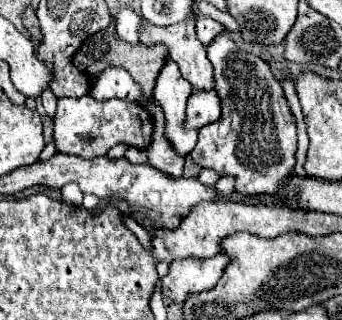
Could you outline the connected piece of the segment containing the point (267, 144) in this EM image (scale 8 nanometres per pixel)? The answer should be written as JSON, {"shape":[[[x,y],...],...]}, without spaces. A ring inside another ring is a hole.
{"shape":[[[219,33],[215,37],[215,41],[207,47],[207,57],[215,69],[215,91],[217,91],[219,99],[223,101],[223,109],[221,109],[219,121],[199,129],[199,141],[190,156],[199,167],[215,169],[221,177],[225,177],[225,175],[237,177],[235,191],[239,191],[239,193],[247,193],[247,195],[275,193],[277,187],[285,181],[285,177],[289,177],[293,173],[295,151],[297,151],[295,117],[287,105],[283,89],[281,89],[279,81],[271,75],[269,65],[261,57],[239,49],[225,33]]]}

